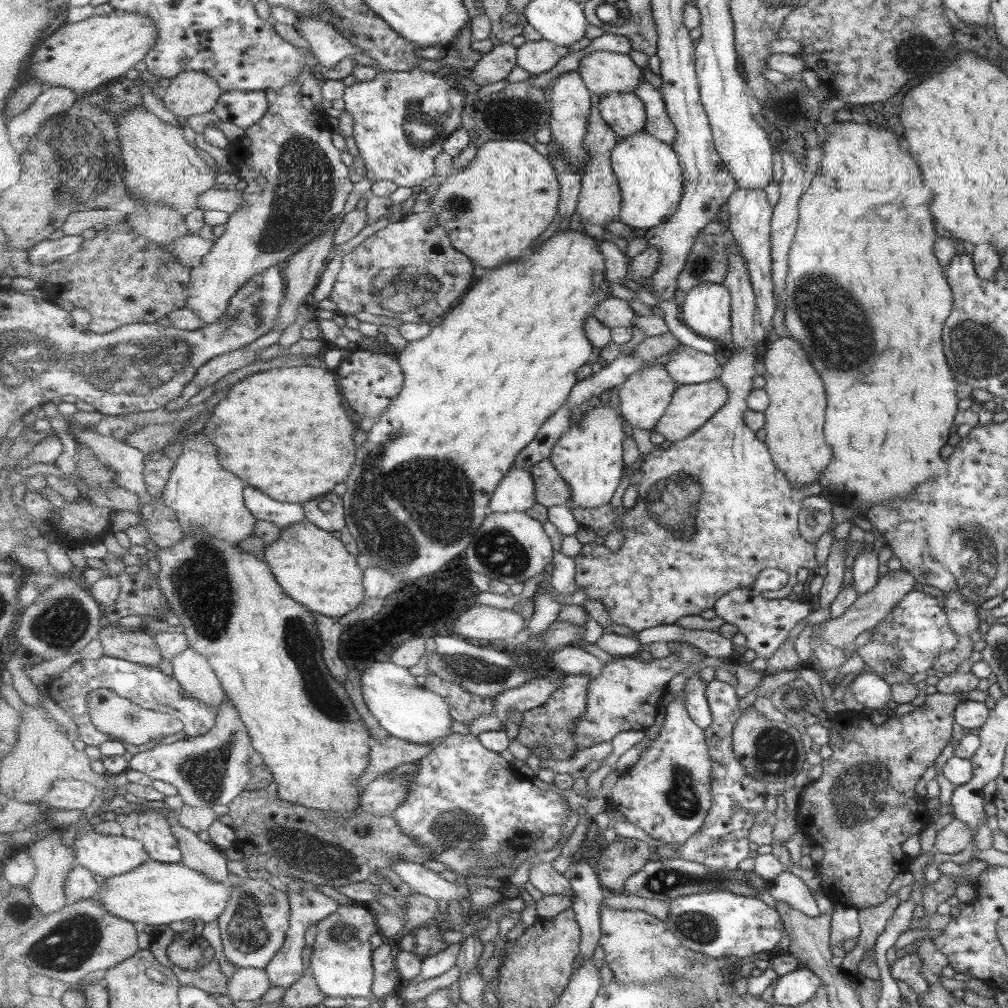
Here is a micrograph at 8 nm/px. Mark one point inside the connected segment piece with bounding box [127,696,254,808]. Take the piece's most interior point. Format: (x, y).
(215, 768)

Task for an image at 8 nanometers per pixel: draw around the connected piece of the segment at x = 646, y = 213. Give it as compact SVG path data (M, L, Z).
M646 130L633 136L619 139L612 152L612 165L623 193L622 209L617 220L630 226L632 230L652 230L668 222L677 212L684 199L684 168L680 156L670 144L655 138Z

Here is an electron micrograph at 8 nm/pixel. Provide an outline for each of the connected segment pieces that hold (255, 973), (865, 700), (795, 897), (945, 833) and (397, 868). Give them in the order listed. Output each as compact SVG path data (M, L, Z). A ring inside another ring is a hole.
M240 967L227 983L227 996L232 1000L262 1000L272 987L268 970L260 968Z
M860 672L847 687L851 688L855 706L864 713L885 708L891 699L889 684L875 673Z
M784 870L775 880L769 881L769 884L769 893L775 900L785 902L789 908L798 910L809 918L815 918L820 914L812 897L813 892L799 877Z
M953 819L945 827L937 831L933 850L943 854L955 854L972 844L973 832L959 819Z
M394 858L392 869L414 888L415 893L428 896L433 900L439 900L439 902L445 900L448 903L451 900L461 902L466 896L470 898L469 886L464 883L459 885L455 882L448 882L441 878L439 873L428 870L420 862Z

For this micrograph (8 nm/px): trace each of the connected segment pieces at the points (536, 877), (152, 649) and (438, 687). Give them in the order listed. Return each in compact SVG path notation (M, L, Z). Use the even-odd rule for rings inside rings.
M550 862L537 863L529 870L530 883L542 892L543 896L555 894L576 898L573 885L564 874L560 874L553 869Z
M104 623L99 639L107 656L121 657L153 668L157 668L163 658L158 642L149 631L128 631L121 626Z
M428 672L425 677L424 687L445 697L452 708L452 717L457 722L472 724L474 720L496 710L496 697L479 696L459 684L439 678L433 672Z

